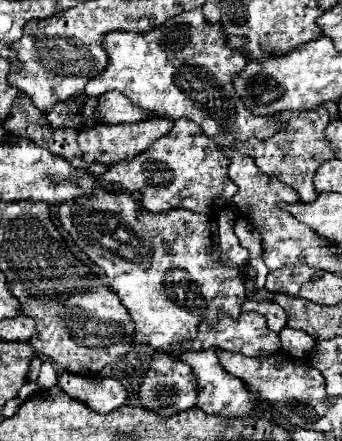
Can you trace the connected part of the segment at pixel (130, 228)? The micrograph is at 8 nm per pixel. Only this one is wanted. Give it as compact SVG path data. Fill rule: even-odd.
M92 175L76 177L74 181L84 189L84 197L56 205L56 217L60 219L64 231L70 233L76 247L80 247L108 277L108 287L118 293L120 303L128 309L136 325L136 343L146 343L154 349L162 347L162 351L178 351L182 339L196 337L202 319L216 319L220 309L240 309L246 299L244 271L222 265L218 249L218 225L214 217L174 209L156 215L142 211L140 219L138 205L128 193L106 193L96 185Z

